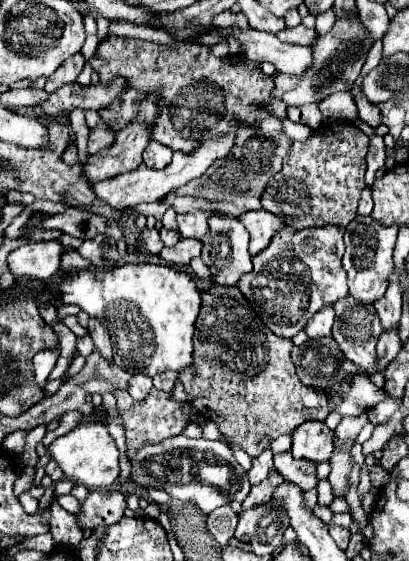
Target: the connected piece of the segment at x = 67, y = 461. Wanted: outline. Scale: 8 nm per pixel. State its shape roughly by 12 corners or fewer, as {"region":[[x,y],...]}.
{"region":[[81,423],[49,451],[67,479],[107,489],[119,451],[105,423]]}

